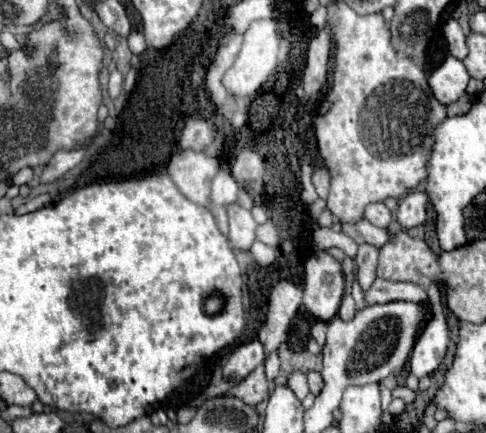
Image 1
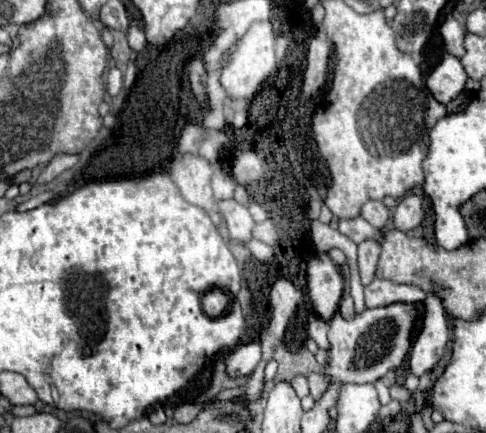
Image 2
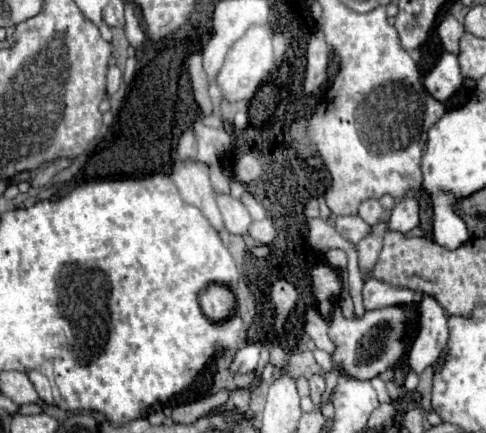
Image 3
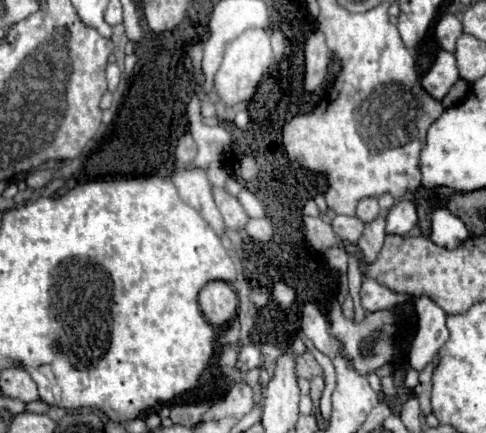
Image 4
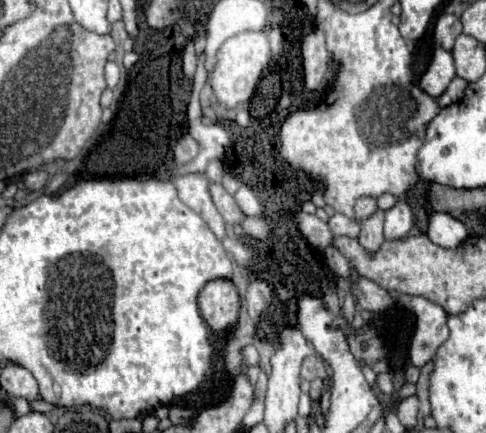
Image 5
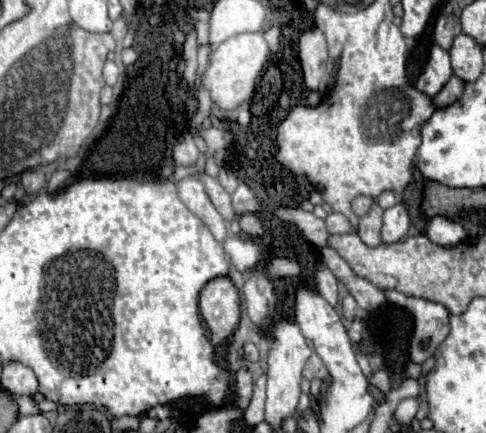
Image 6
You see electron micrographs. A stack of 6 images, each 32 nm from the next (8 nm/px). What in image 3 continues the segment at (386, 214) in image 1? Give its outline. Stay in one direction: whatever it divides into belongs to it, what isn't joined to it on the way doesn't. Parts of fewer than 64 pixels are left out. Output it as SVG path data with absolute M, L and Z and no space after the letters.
M364 200L358 206L358 216L366 222L366 224L376 224L378 220L384 218L384 208L378 204L378 200Z

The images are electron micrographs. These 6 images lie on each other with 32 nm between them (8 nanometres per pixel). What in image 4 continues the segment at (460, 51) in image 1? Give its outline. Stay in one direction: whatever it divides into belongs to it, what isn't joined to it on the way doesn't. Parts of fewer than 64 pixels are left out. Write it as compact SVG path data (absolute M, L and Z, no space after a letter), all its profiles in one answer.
M444 14L444 16L438 20L434 34L436 34L438 44L440 44L444 50L454 52L456 40L458 40L458 36L462 34L462 24L460 24L460 20L458 20L454 14Z

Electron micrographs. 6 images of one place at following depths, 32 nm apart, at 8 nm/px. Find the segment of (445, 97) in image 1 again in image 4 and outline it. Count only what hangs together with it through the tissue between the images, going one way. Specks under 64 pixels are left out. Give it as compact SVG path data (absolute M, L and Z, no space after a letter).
M438 50L434 64L422 78L422 88L436 100L442 100L450 86L460 78L456 72L456 58L446 50Z

